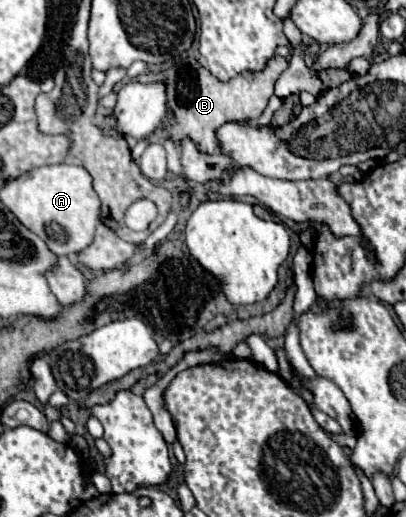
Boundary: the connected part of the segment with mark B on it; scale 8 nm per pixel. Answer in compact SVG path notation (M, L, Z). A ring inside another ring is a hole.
M272 57L266 63L266 69L262 71L246 71L244 75L234 77L228 83L220 83L216 77L210 75L204 67L200 67L198 61L186 59L178 61L166 75L166 93L168 93L168 103L166 103L166 119L164 121L164 131L168 137L178 143L182 139L194 141L198 151L202 153L216 153L218 151L218 141L216 141L216 129L222 127L228 121L246 121L246 123L256 123L256 119L262 115L264 107L268 105L268 99L274 95L274 83L280 77L280 73L288 67L288 61L284 57Z

